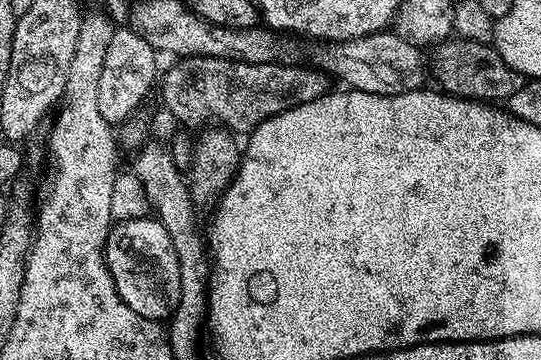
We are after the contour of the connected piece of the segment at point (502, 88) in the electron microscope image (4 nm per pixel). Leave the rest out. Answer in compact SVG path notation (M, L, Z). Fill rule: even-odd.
M451 38L442 41L433 52L432 76L438 79L437 87L449 95L461 96L463 100L509 102L512 94L516 94L524 83L524 77L514 72L512 66L508 66L508 62L504 62L504 58L500 58L498 51L490 44Z

